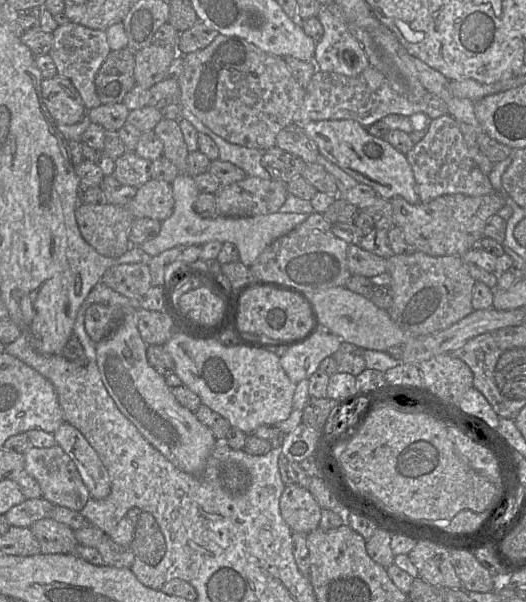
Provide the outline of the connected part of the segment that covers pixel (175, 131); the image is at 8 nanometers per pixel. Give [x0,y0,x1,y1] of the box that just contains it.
[154,118,189,172]

